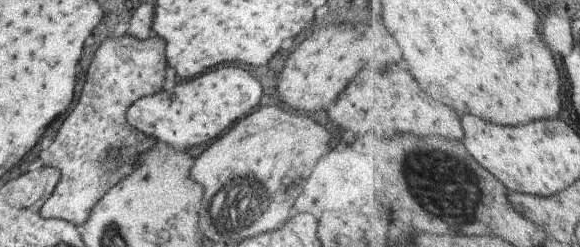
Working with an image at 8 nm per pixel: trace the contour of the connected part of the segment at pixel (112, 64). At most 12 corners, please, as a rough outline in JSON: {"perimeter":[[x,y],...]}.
{"perimeter":[[126,33],[95,49],[76,107],[42,165],[39,209],[81,224],[154,145],[127,124],[162,87],[164,40]]}

